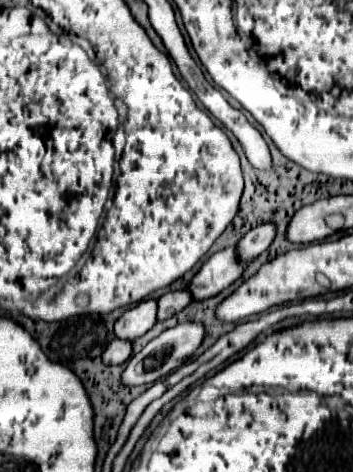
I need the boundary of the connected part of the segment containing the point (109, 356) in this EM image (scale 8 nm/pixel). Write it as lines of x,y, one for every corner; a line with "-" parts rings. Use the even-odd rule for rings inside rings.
113,340
103,354
103,364
113,366
113,364
123,364
131,356
131,346
133,342
129,340

